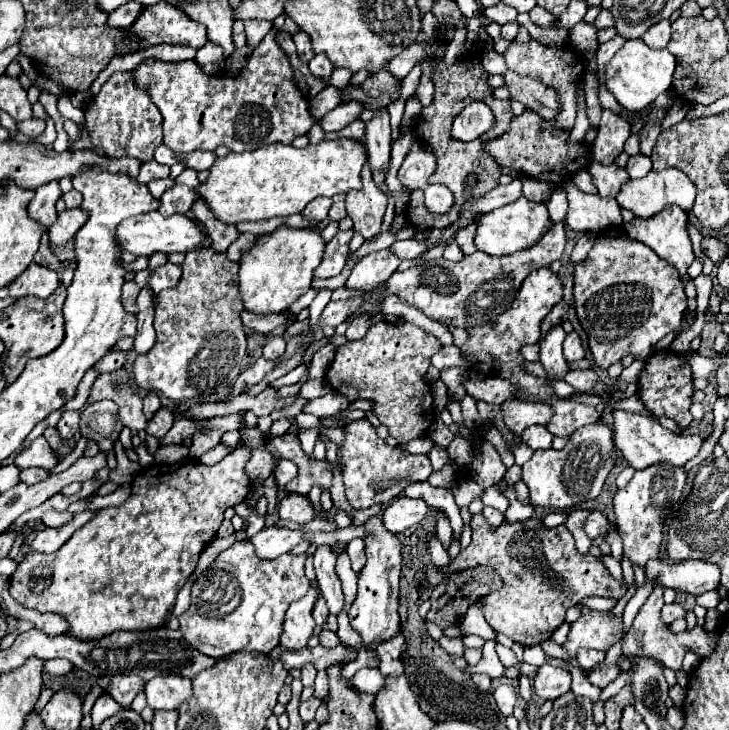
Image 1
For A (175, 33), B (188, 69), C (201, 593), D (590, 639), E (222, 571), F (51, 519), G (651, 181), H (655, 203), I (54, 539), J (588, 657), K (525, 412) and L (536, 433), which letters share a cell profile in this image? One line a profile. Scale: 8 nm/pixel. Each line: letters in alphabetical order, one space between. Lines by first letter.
A
B
C E
D
F
G H
I
J
K
L

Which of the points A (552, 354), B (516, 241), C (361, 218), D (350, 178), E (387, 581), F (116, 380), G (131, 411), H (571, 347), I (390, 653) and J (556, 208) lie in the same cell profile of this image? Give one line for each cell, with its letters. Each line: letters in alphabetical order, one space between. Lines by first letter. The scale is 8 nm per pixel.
A
B
C
D
E
F G
H
I
J

